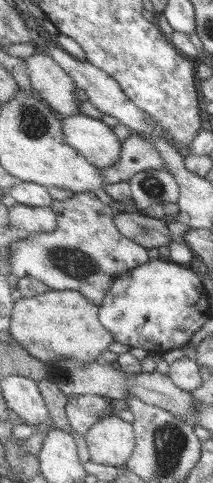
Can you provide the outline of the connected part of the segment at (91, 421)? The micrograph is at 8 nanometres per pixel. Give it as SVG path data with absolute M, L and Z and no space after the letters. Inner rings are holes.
M106 396L70 397L68 416L71 425L84 436L107 416L118 416L121 404Z

